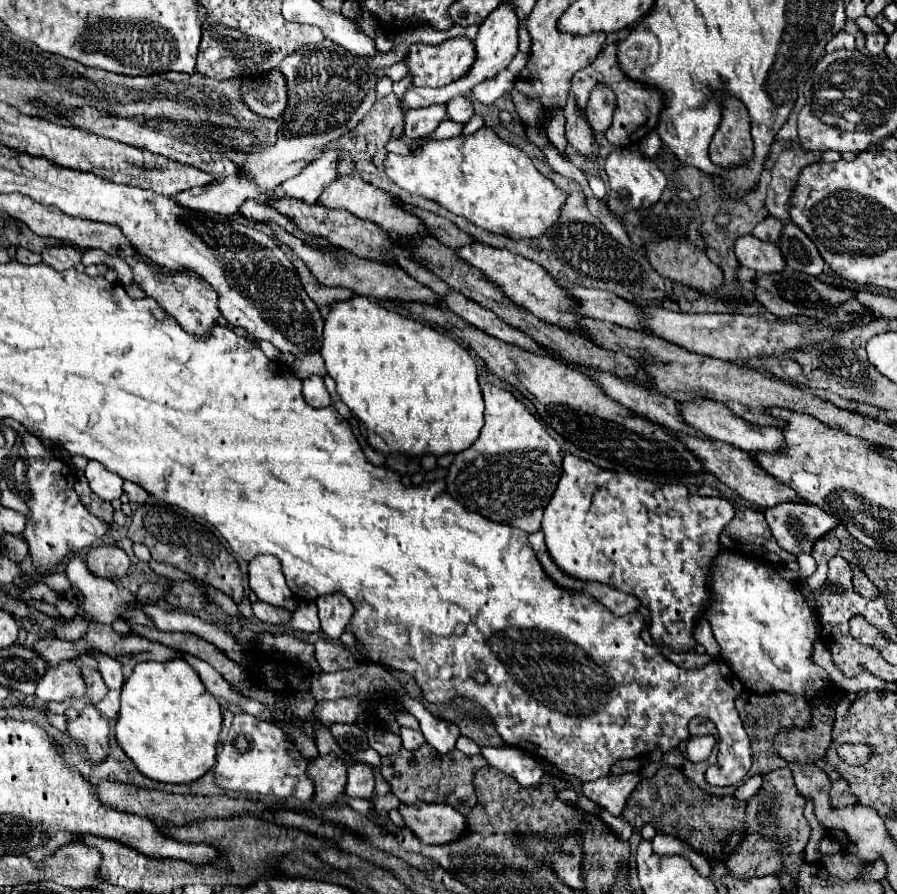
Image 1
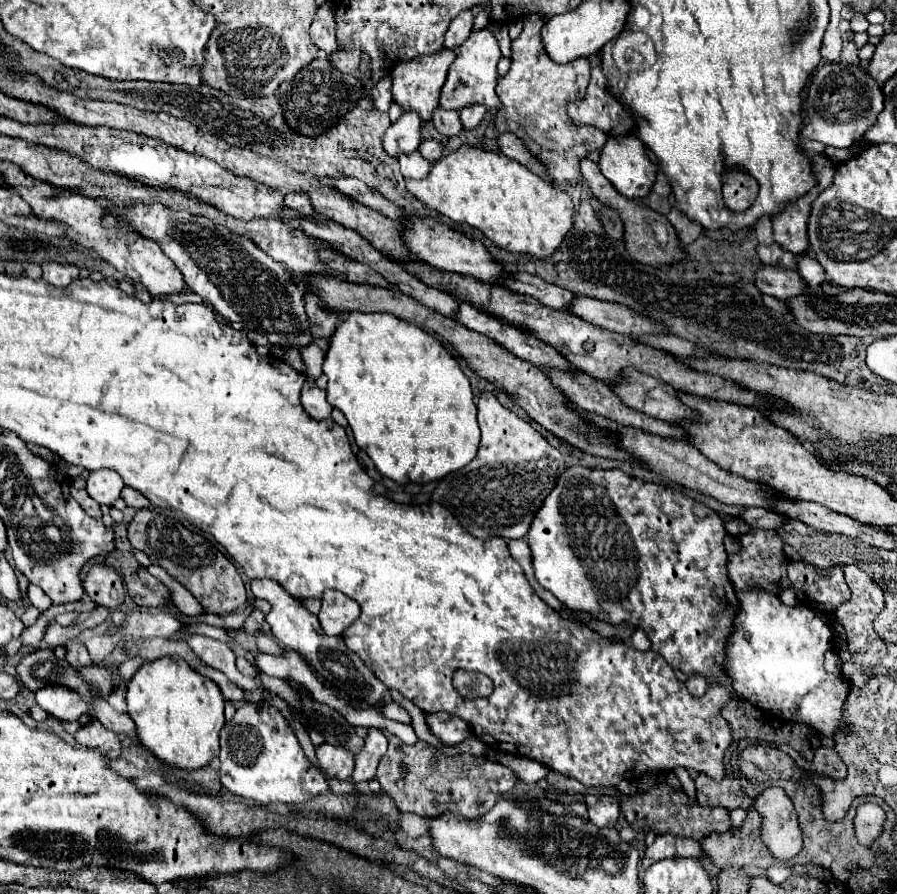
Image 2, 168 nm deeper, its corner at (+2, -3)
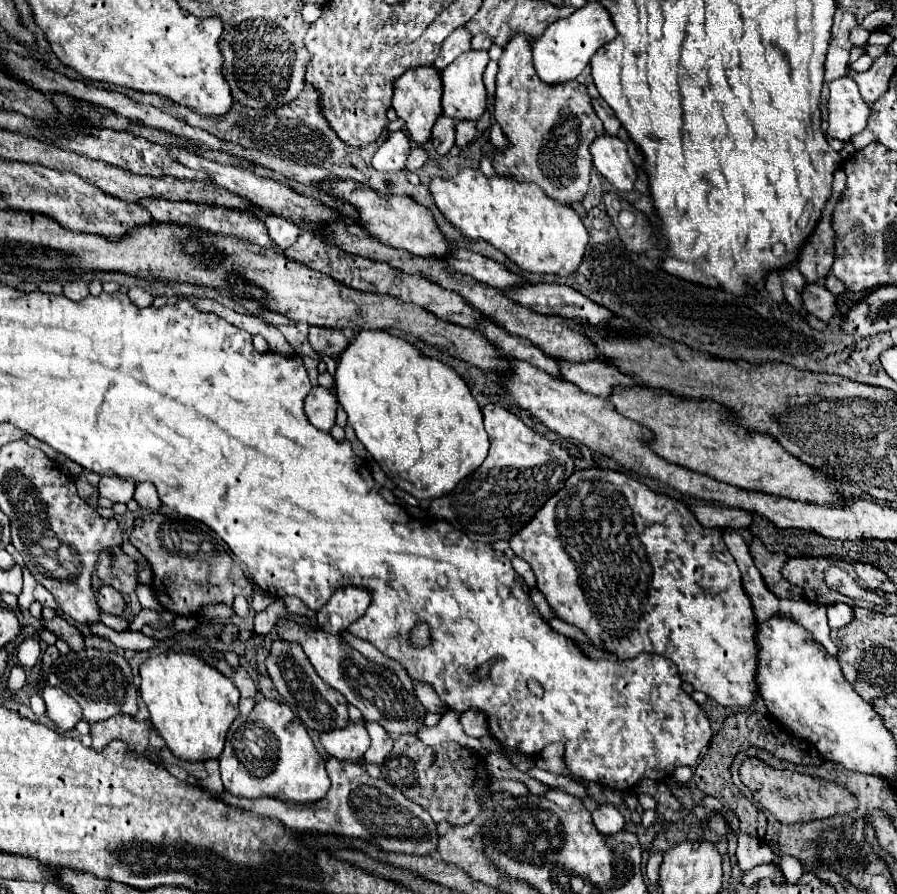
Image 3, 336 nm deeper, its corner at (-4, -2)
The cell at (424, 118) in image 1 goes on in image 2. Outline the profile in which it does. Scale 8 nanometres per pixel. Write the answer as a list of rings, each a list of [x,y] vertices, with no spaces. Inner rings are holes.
[[[406,111],[402,117],[388,127],[384,133],[384,149],[390,155],[398,153],[412,153],[422,143],[422,127],[424,121],[416,111]]]

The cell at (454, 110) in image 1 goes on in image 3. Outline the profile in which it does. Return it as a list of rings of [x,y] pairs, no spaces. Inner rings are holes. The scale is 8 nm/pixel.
[[[440,116],[432,128],[432,144],[440,156],[446,156],[454,146],[454,126],[456,126],[454,120]]]

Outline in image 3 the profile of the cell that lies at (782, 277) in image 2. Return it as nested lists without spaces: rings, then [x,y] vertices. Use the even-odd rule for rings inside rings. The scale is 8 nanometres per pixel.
[[[806,284],[806,292],[810,292],[802,294],[806,312],[828,324],[836,314],[836,296],[822,284]]]

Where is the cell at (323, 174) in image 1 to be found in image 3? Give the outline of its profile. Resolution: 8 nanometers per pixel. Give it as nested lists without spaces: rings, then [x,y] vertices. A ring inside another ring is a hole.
[[[262,214],[260,220],[266,224],[270,240],[278,246],[276,250],[282,252],[282,254],[284,254],[286,248],[290,248],[290,246],[294,244],[294,240],[296,240],[298,234],[300,234],[300,228],[298,228],[294,222],[288,222],[286,218],[282,218],[282,216]]]

